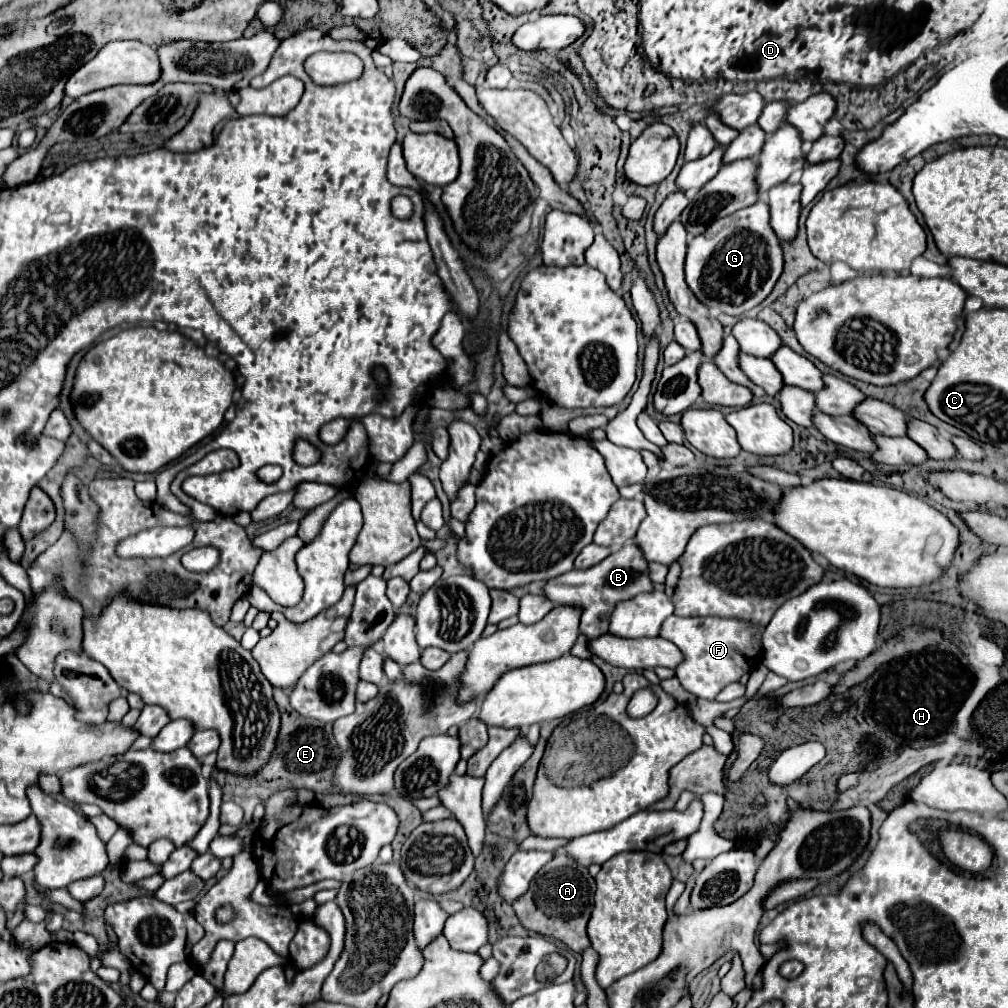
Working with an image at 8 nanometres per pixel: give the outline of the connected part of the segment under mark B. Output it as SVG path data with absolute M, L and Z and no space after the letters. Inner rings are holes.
M635 543L623 545L617 553L611 553L607 559L589 567L585 571L569 571L559 575L545 585L545 595L559 605L581 605L585 611L581 615L581 633L599 637L609 629L609 617L619 601L633 599L639 593L653 591L653 581L649 577L649 563L645 561L641 549Z

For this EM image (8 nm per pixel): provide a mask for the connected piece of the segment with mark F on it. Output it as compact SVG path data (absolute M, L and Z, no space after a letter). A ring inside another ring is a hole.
M671 615L661 629L661 637L675 643L685 655L685 661L675 671L681 687L701 699L715 699L727 683L739 681L745 671L751 671L761 655L761 633L763 627L753 627L737 619L677 615Z

